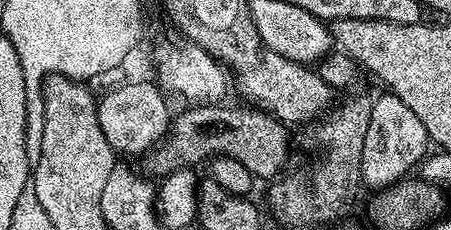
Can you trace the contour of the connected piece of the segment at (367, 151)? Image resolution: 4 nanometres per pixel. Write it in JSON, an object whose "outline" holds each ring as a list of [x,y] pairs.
{"outline":[[[382,93],[374,99],[372,117],[368,121],[368,133],[364,133],[361,182],[370,189],[391,187],[407,174],[409,167],[417,168],[428,154],[428,140],[420,117],[400,101],[400,97]]]}

